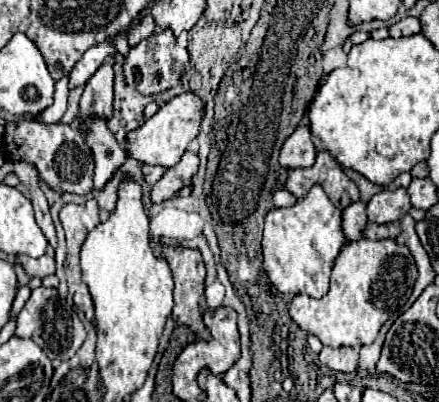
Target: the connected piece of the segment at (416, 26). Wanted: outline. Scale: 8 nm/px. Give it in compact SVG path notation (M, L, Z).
M402 18L400 22L392 24L390 28L390 36L392 38L402 38L402 36L414 36L422 30L422 24L418 18Z

